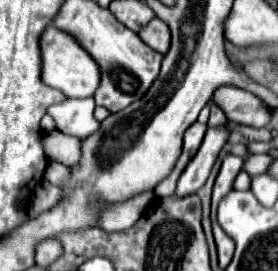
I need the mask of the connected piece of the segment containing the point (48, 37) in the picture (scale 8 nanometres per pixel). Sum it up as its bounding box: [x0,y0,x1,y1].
[42,26,100,98]

